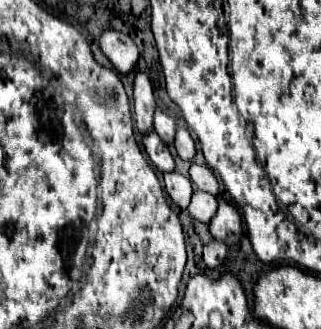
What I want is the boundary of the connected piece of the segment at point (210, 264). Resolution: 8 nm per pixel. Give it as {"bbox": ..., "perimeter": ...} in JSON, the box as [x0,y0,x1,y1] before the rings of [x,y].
{"bbox":[203,240,227,268],"perimeter":[[[211,240],[209,244],[203,246],[203,260],[207,268],[217,268],[223,262],[225,254],[227,254],[227,246],[219,240]]]}

